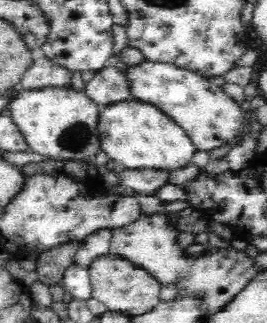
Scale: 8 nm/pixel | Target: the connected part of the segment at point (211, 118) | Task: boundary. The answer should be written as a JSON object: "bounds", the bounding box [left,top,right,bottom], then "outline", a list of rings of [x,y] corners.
{"bounds":[123,60,247,152],"outline":[[[147,60],[123,70],[131,85],[131,98],[159,107],[175,123],[179,123],[195,143],[198,152],[235,147],[243,140],[243,132],[247,130],[245,107],[227,96],[209,78],[177,65]]]}

